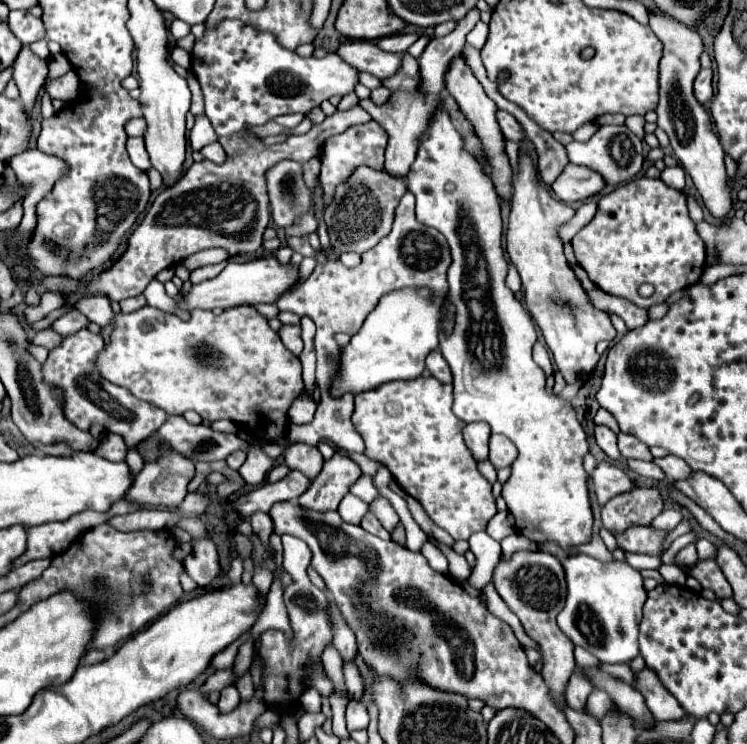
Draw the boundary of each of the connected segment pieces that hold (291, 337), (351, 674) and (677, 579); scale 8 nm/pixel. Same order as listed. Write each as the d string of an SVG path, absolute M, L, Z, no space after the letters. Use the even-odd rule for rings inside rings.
M283 326L283 328L279 330L279 336L281 336L281 340L283 340L283 344L285 344L285 348L287 348L289 352L293 352L295 356L301 354L301 350L303 350L301 326Z
M343 660L343 676L345 676L345 686L347 686L351 698L359 700L363 694L363 680L361 680L359 668L353 660Z
M661 564L659 572L663 574L663 578L665 578L667 582L671 582L671 584L679 584L679 586L685 586L687 576L681 572L681 568L677 568L677 566L663 566L663 564Z

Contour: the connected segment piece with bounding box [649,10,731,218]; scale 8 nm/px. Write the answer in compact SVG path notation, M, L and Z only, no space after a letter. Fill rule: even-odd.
M653 10L649 14L649 26L663 42L663 58L659 62L659 106L655 110L659 116L657 126L667 132L675 156L679 158L681 166L691 174L693 184L697 186L705 206L715 218L725 218L731 210L731 194L723 164L725 152L707 110L693 94L693 80L701 70L699 56L703 54L703 38L697 30L659 10Z

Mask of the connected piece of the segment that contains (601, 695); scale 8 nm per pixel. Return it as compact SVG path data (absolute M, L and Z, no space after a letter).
M593 688L593 692L587 698L587 710L589 710L589 714L593 714L595 718L603 718L605 712L611 710L611 708L615 708L615 704L609 698L609 694L605 690L601 690L601 688Z

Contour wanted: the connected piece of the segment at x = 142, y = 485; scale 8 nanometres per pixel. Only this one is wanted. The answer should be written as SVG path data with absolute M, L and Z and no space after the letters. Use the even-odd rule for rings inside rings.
M163 444L157 452L157 456L151 460L145 460L143 470L135 476L135 482L131 486L131 490L127 492L127 500L131 504L137 504L139 508L147 508L147 506L167 506L167 508L175 508L183 502L183 498L187 496L187 484L195 474L195 466L189 458L185 458L183 454L175 452L169 444Z

